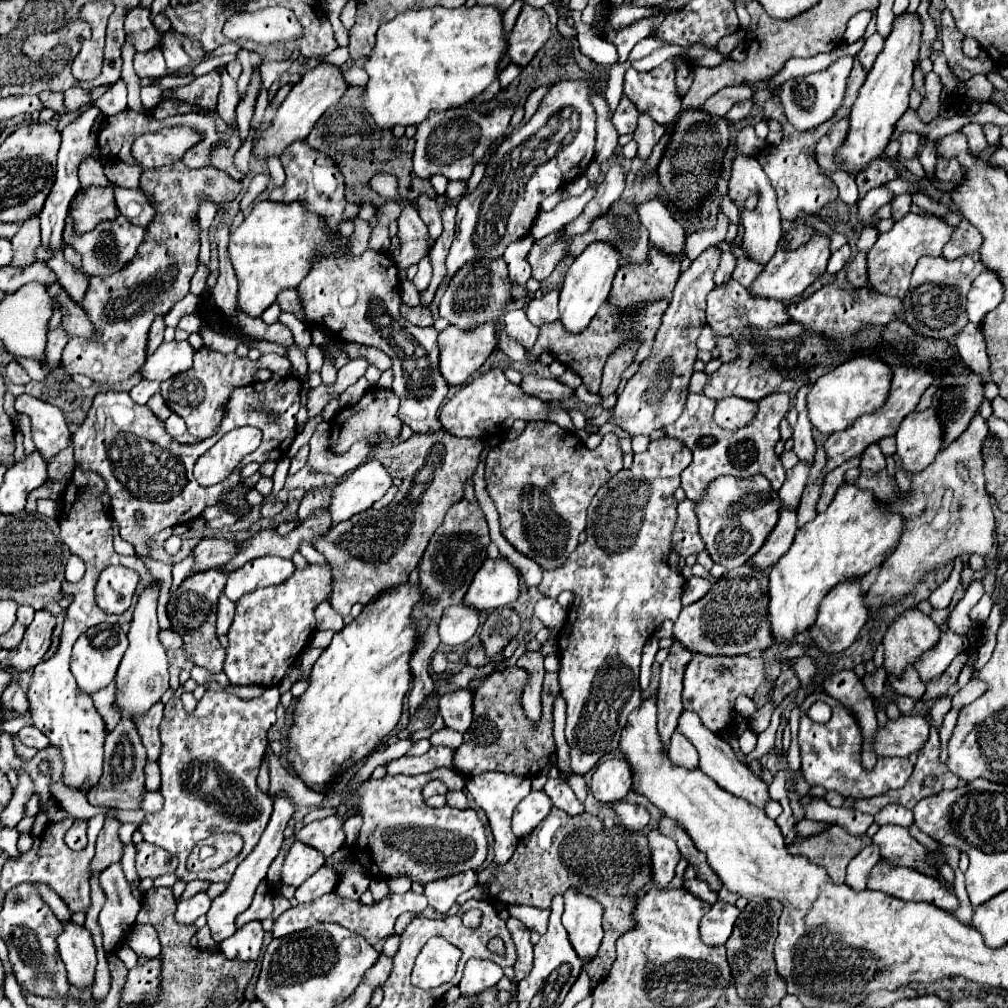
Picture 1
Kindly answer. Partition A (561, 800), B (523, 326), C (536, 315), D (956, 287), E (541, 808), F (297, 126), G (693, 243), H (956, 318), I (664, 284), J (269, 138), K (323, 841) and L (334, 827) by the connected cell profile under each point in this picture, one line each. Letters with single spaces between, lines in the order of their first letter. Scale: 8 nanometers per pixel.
A
B
C
D H
E
F J
G
I
K L

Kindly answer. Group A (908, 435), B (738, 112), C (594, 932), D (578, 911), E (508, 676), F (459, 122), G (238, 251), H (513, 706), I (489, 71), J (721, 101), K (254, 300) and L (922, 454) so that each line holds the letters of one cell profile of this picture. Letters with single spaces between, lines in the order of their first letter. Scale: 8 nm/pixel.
A L
B
C D
E H
F
G K
I
J

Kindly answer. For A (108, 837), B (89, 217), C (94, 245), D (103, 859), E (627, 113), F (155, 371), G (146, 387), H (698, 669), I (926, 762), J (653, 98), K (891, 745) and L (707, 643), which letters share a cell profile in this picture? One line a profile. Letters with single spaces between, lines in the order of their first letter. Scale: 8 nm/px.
A D
B
C
E
F
G
H
I
J
K
L

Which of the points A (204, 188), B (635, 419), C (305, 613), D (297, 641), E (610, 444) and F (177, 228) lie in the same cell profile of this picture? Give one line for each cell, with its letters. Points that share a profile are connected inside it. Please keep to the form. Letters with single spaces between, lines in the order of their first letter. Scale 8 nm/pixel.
A F
B
C D
E

